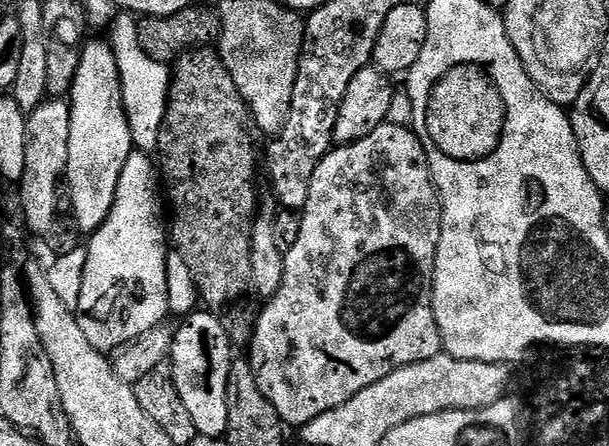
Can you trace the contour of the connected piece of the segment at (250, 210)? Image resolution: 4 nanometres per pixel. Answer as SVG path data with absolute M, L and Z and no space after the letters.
M196 47L183 52L171 68L171 89L167 95L167 109L163 125L159 131L159 146L157 149L157 164L161 169L161 180L165 185L166 199L169 201L169 240L174 251L179 252L189 266L189 273L195 280L198 288L198 299L208 309L220 310L219 308L235 308L248 295L252 295L253 289L251 279L253 278L253 262L249 258L251 253L251 235L257 215L257 199L255 200L255 140L251 137L253 133L253 121L247 103L241 98L237 90L237 82L233 82L233 74L225 70L225 62L220 58L214 47Z

